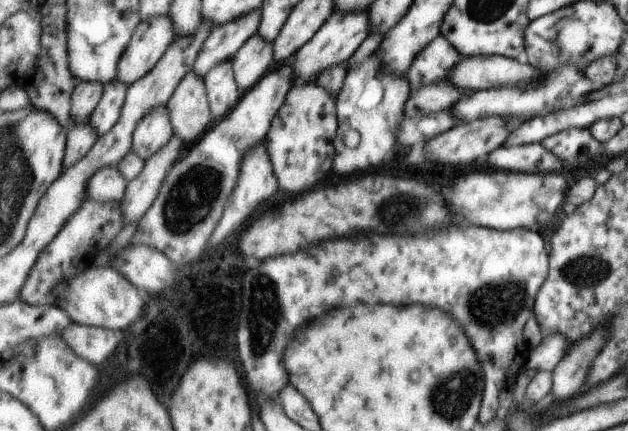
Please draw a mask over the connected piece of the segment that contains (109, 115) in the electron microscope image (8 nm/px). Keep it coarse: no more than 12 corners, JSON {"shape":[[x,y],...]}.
{"shape":[[104,84],[89,120],[99,136],[119,122],[131,84]]}

